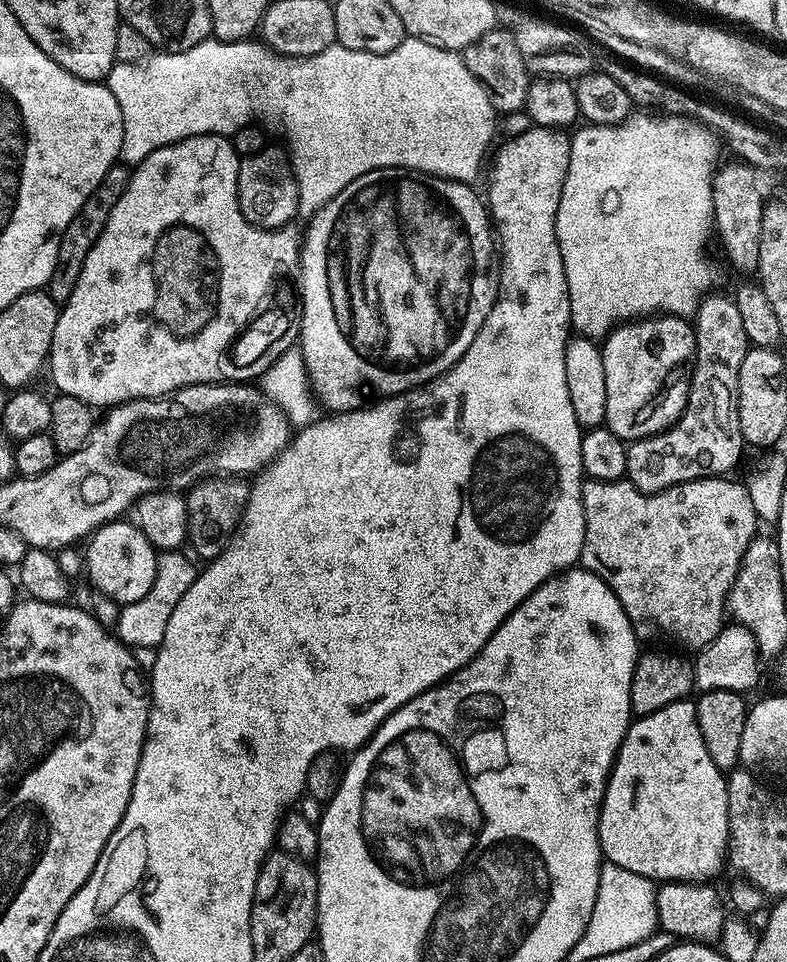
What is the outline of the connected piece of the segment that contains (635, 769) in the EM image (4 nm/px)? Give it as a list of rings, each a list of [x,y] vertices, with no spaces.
[[[683,699],[670,702],[661,709],[654,710],[647,716],[637,715],[628,727],[626,738],[620,747],[620,753],[616,755],[616,765],[608,775],[608,785],[604,791],[604,801],[600,807],[600,850],[603,859],[614,866],[622,866],[622,870],[634,870],[634,874],[642,874],[653,882],[708,882],[720,872],[720,867],[726,864],[728,850],[728,781],[725,773],[718,766],[714,766],[706,743],[703,741],[702,732],[698,726],[698,714],[696,705],[691,699]]]

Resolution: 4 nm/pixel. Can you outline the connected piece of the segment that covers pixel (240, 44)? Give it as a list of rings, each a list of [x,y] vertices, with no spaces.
[[[209,38],[198,46],[190,46],[185,52],[165,52],[152,54],[145,62],[135,64],[122,64],[117,62],[110,70],[106,81],[110,94],[118,101],[118,110],[122,110],[122,150],[120,160],[125,165],[135,166],[141,164],[154,150],[158,150],[167,144],[173,144],[179,140],[185,140],[191,136],[227,136],[239,128],[245,128],[248,124],[263,126],[269,133],[277,132],[284,136],[283,147],[288,153],[288,161],[292,163],[292,169],[298,182],[298,206],[297,213],[301,217],[310,218],[330,198],[334,198],[354,178],[366,174],[370,170],[379,168],[407,168],[414,172],[423,172],[429,176],[441,176],[447,180],[475,181],[480,167],[484,164],[484,155],[492,144],[492,135],[498,132],[498,112],[493,108],[492,96],[482,81],[467,69],[465,57],[460,52],[451,52],[438,46],[430,46],[430,42],[406,38],[397,48],[390,50],[390,54],[370,54],[362,50],[350,50],[341,44],[331,44],[326,50],[322,50],[313,56],[284,56],[264,42],[255,44],[255,39],[239,40],[233,44],[227,44],[215,38]]]

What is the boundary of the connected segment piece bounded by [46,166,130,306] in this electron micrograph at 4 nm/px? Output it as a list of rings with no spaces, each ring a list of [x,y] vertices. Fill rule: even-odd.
[[[127,167],[112,168],[106,174],[106,178],[102,178],[102,182],[98,182],[94,194],[90,194],[90,198],[86,198],[86,202],[82,202],[82,210],[78,210],[78,214],[74,214],[74,218],[70,218],[70,226],[66,226],[66,230],[62,234],[62,242],[58,246],[56,269],[46,285],[46,291],[50,294],[50,298],[54,298],[56,304],[63,306],[70,298],[70,294],[74,294],[78,274],[82,274],[82,262],[86,262],[86,254],[90,254],[94,242],[98,242],[98,238],[106,226],[106,218],[110,218],[110,210],[114,210],[118,198],[122,198],[128,185],[129,175]]]

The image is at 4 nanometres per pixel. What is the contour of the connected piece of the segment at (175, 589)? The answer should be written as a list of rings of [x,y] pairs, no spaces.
[[[180,550],[161,551],[156,558],[154,584],[150,586],[150,590],[146,590],[146,594],[143,598],[138,598],[138,602],[130,602],[121,607],[120,617],[114,626],[115,635],[120,643],[128,645],[133,650],[159,648],[162,634],[166,634],[166,622],[170,622],[170,614],[174,614],[174,606],[178,606],[182,594],[190,590],[198,571],[197,565],[192,565],[193,557],[183,556],[182,553]]]

